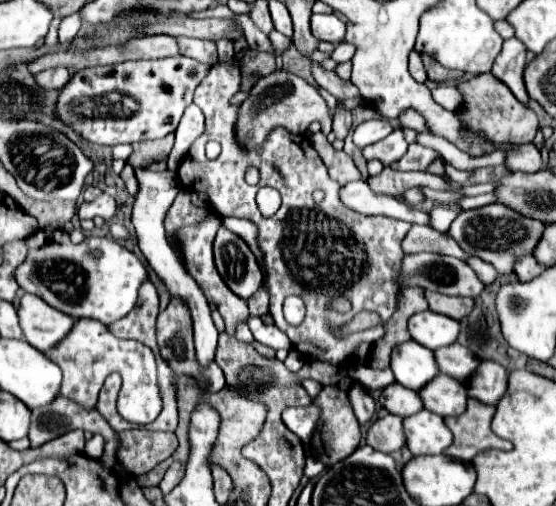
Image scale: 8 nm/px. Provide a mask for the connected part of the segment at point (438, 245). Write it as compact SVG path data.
M413 225L407 233L407 239L403 239L403 251L407 253L439 253L439 255L451 255L459 259L469 259L471 255L461 249L461 245L451 235L441 235L429 227Z

